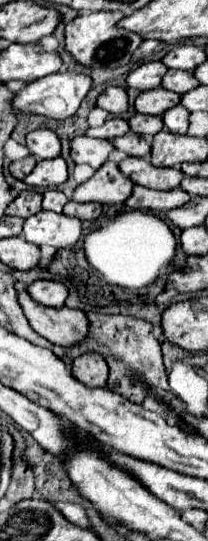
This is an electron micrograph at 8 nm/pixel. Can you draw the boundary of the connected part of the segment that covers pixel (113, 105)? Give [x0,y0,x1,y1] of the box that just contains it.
[97,87,129,115]

